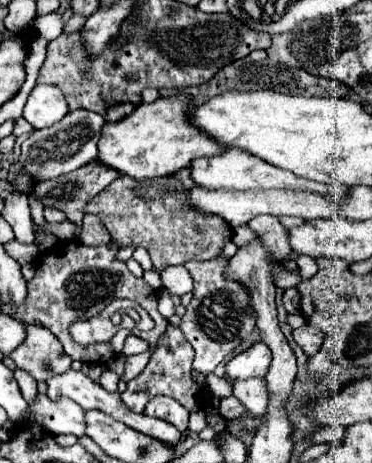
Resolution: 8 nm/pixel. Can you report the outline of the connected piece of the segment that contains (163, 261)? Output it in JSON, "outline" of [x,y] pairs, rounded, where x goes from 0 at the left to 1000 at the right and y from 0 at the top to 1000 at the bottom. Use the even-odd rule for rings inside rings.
{"outline":[[[465,378],[422,382],[422,391],[379,391],[379,400],[320,382],[239,438],[234,460],[277,477],[315,533],[390,533],[417,585],[438,585],[454,572],[492,572],[513,559],[583,559],[605,525],[626,512],[626,495],[594,469],[540,469],[508,451],[497,404]]]}

